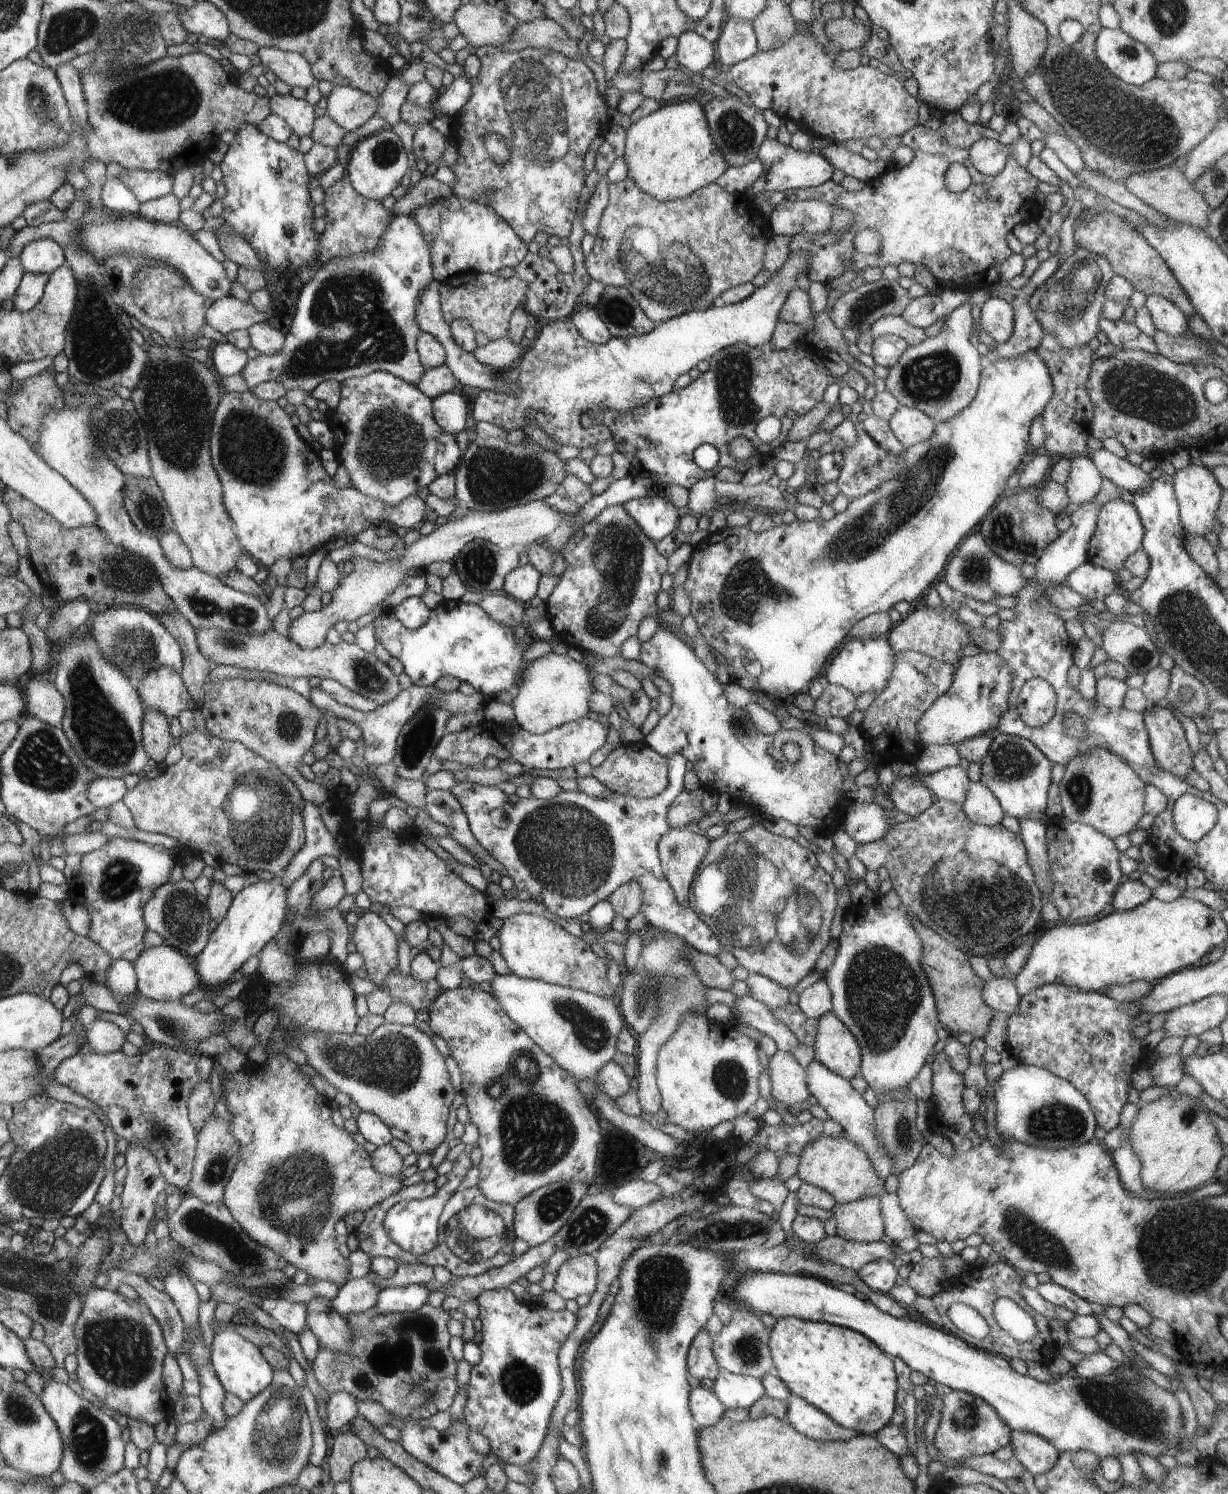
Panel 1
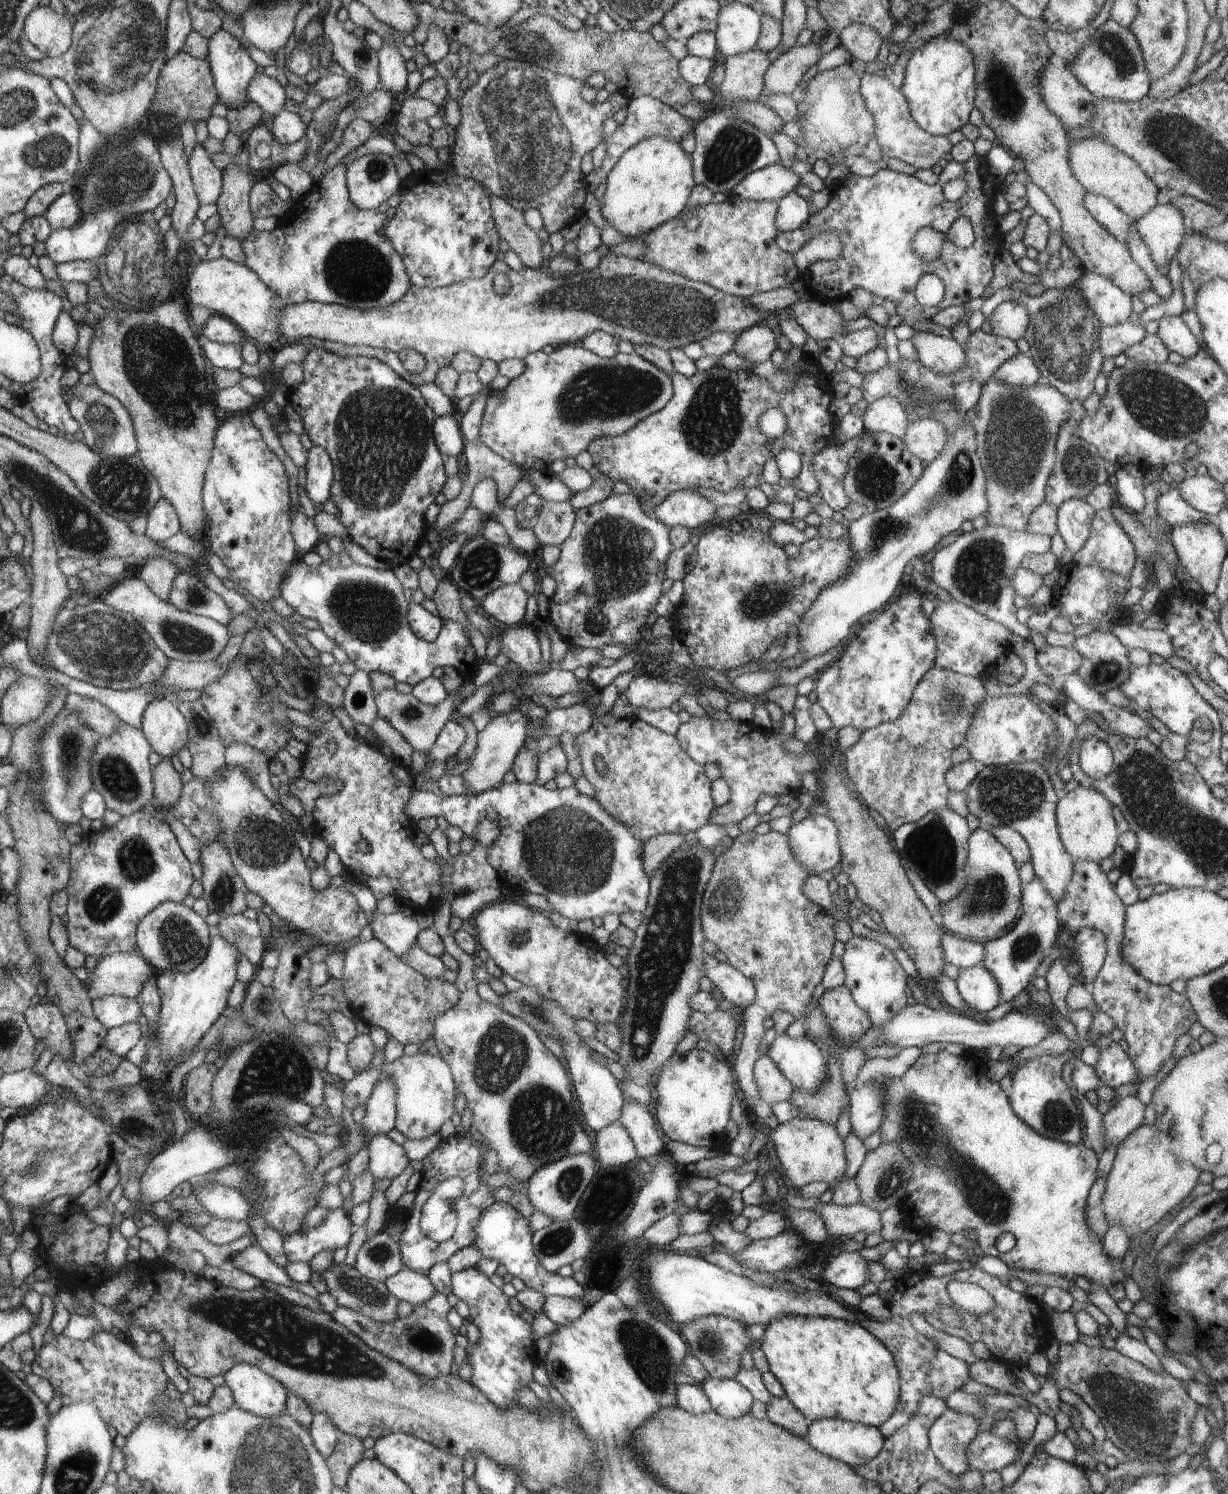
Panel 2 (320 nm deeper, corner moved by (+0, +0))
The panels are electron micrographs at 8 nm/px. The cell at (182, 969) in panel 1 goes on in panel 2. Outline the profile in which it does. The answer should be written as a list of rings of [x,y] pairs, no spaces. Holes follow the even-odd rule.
[[[140,952],[114,953],[98,960],[94,970],[88,970],[90,980],[88,980],[88,983],[84,981],[83,984],[85,984],[92,1000],[101,999],[103,996],[108,995],[135,999],[141,994],[141,988],[150,978],[150,975],[154,974],[158,973]]]

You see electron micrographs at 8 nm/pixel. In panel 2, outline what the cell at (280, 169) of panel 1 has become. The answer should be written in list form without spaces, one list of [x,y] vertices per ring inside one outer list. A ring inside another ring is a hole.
[[[224,29],[214,33],[208,41],[206,59],[212,69],[213,80],[217,81],[218,94],[222,98],[222,102],[230,109],[234,107],[242,108],[247,105],[249,102],[247,88],[249,82],[257,74],[257,65],[250,57],[245,43],[242,43],[242,39],[235,37]]]

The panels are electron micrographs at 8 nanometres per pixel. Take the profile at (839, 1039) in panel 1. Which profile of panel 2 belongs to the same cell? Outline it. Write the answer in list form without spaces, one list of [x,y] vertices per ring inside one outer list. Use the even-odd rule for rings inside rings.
[[[842,985],[826,989],[818,999],[833,1037],[847,1048],[871,1026],[870,1015],[852,998],[850,989]]]

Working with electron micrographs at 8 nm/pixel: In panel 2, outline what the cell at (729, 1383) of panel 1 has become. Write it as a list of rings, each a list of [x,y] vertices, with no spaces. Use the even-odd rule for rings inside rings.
[[[709,1377],[700,1385],[709,1398],[711,1410],[727,1419],[737,1419],[748,1414],[754,1398],[735,1378]]]

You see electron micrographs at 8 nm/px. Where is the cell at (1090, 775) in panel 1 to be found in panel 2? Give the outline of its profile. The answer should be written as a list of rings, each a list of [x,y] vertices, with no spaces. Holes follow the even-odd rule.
[[[1078,785],[1074,790],[1060,796],[1056,805],[1055,817],[1059,837],[1064,848],[1074,859],[1086,859],[1100,864],[1101,860],[1110,857],[1118,846],[1120,834],[1112,816],[1109,799],[1094,789],[1085,789]]]

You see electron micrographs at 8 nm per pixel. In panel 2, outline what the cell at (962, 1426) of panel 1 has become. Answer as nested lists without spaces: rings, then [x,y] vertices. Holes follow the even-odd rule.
[[[948,1408],[932,1423],[930,1448],[944,1471],[959,1476],[970,1470],[965,1452],[967,1444],[979,1433],[979,1423],[973,1416]]]

